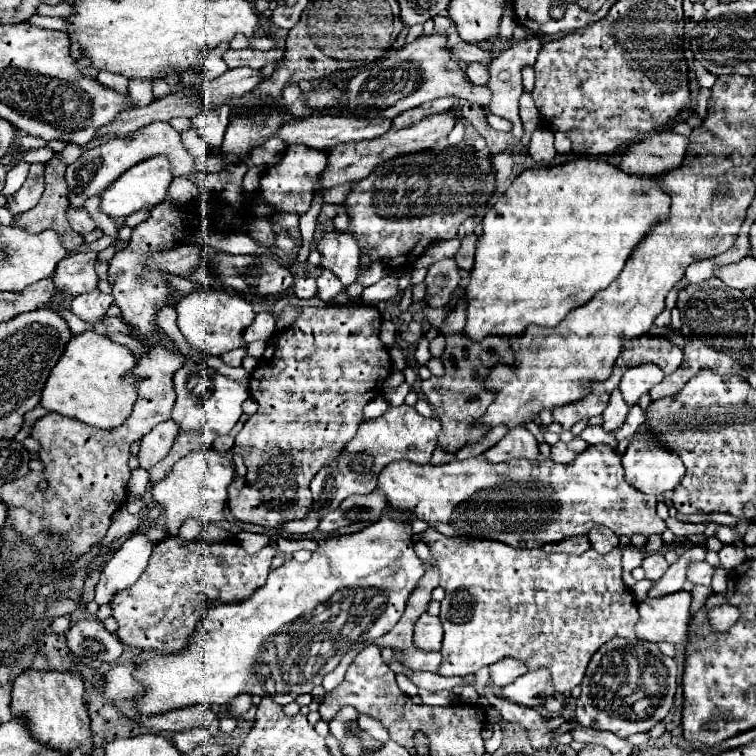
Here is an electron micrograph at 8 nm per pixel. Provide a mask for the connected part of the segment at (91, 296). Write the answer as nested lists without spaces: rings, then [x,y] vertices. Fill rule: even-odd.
[[[96,288],[96,290],[92,290],[92,292],[78,294],[78,296],[72,300],[70,310],[72,310],[78,318],[82,318],[82,320],[86,320],[86,322],[96,322],[98,318],[102,318],[102,316],[106,314],[106,310],[108,310],[108,306],[110,306],[112,302],[114,302],[114,300],[112,300],[110,294],[104,294],[104,292],[100,292],[100,290]]]

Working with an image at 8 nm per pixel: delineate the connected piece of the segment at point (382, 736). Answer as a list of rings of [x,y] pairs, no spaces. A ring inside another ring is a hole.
[[[359,714],[357,723],[363,731],[382,743],[387,742],[390,739],[387,730],[382,726],[380,721],[372,718],[371,716]]]

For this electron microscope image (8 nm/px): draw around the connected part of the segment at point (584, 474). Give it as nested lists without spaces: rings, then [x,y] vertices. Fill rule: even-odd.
[[[594,444],[588,446],[586,452],[582,452],[578,458],[574,458],[568,464],[558,464],[552,460],[510,460],[510,462],[502,462],[502,464],[492,464],[484,458],[468,458],[468,460],[454,460],[448,464],[440,464],[440,466],[414,466],[412,462],[392,462],[390,466],[386,466],[386,470],[382,470],[382,474],[378,476],[378,488],[388,504],[392,506],[394,512],[398,512],[400,516],[408,514],[412,518],[420,518],[424,520],[430,528],[438,528],[442,534],[446,536],[478,536],[478,538],[490,538],[490,540],[500,540],[508,546],[514,548],[542,548],[544,544],[552,544],[556,540],[564,540],[568,536],[580,536],[580,534],[588,534],[594,526],[606,526],[610,528],[614,534],[618,536],[632,536],[632,534],[662,534],[666,530],[664,520],[660,520],[660,516],[656,514],[656,496],[646,496],[640,490],[634,490],[626,480],[624,480],[624,470],[622,470],[622,454],[614,448],[610,448],[608,444]]]

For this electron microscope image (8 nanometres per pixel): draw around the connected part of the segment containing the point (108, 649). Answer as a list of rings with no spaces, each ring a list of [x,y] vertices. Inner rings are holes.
[[[86,618],[70,626],[66,632],[68,648],[80,658],[92,658],[112,664],[122,654],[122,644],[116,634],[110,634],[96,618]]]

